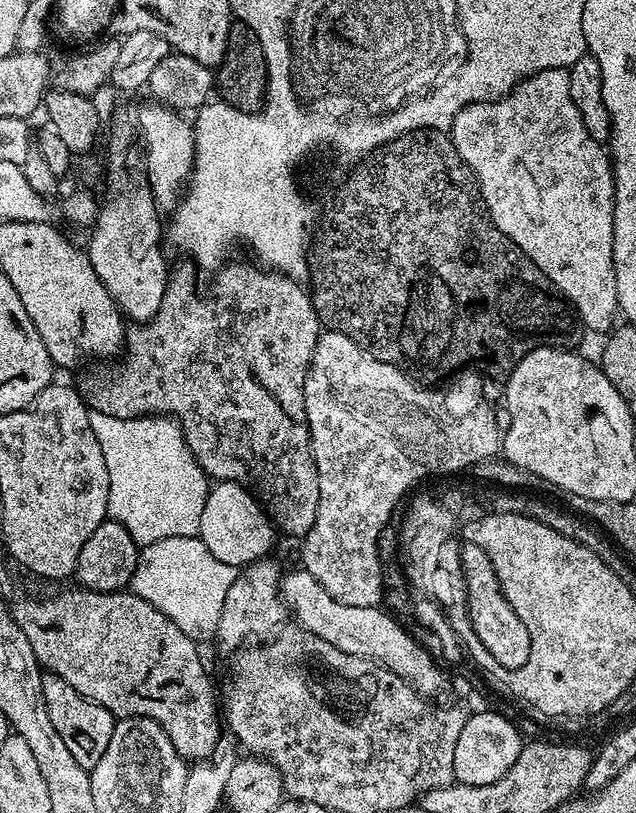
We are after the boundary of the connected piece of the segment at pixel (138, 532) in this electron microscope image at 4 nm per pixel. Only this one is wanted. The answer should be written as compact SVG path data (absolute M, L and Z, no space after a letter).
M89 411L88 417L94 438L98 438L98 446L102 446L102 458L106 458L106 470L110 474L108 516L126 526L126 530L130 530L130 538L134 538L141 546L158 542L162 538L197 535L210 480L186 446L184 432L179 424L171 416L114 418L110 414Z

